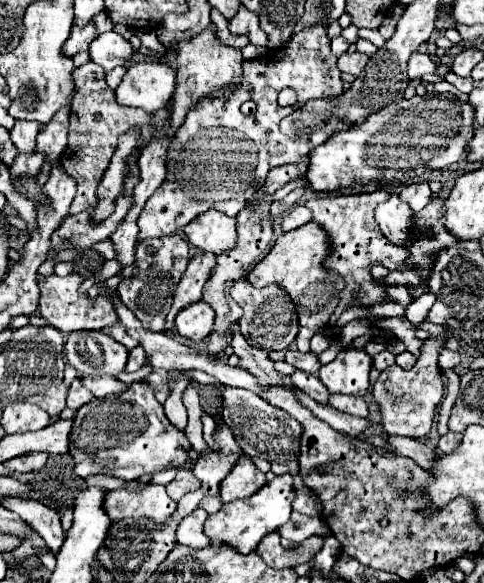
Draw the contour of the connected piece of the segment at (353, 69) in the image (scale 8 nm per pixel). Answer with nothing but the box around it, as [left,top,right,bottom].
[338,52,368,76]

